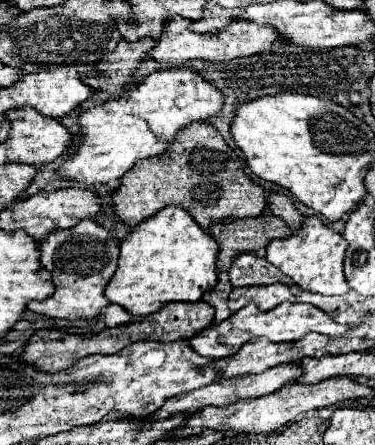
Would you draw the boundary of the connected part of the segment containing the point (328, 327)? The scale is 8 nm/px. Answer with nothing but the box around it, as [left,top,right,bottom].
[191,303,353,359]

